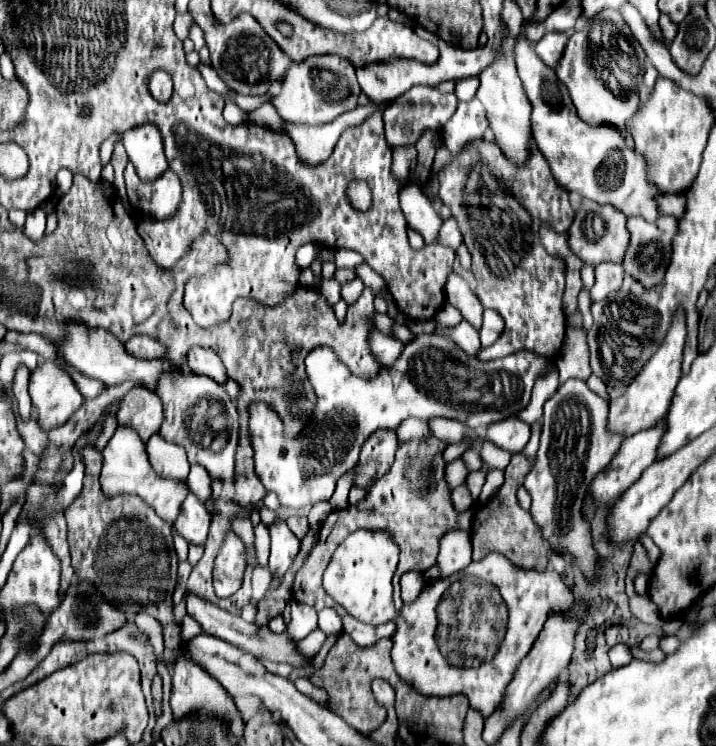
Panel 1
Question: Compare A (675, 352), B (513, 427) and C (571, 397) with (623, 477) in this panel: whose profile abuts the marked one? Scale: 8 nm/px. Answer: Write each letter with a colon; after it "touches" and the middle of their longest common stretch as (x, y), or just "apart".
A: touches (642, 430)
B: apart
C: touches (605, 467)

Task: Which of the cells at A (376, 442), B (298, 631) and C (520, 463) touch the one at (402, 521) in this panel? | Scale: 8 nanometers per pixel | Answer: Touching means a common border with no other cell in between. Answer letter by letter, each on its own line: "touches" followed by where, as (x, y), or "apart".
A: touches (388, 468)
B: touches (305, 604)
C: touches (471, 521)

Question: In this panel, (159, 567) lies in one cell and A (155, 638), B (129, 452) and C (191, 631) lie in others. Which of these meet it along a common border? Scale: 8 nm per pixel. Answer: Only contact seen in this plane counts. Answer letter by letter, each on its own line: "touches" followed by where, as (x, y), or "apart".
A: touches (162, 628)
B: touches (128, 494)
C: touches (180, 631)

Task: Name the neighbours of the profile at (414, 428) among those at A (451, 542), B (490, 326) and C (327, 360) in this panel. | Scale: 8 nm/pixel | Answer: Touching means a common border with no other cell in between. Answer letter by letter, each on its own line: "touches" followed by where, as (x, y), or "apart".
A: apart
B: apart
C: touches (411, 417)

